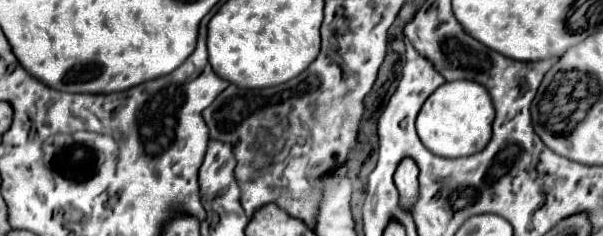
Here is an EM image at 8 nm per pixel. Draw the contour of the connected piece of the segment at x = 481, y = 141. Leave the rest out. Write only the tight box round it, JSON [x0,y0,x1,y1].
[417,80,495,158]

